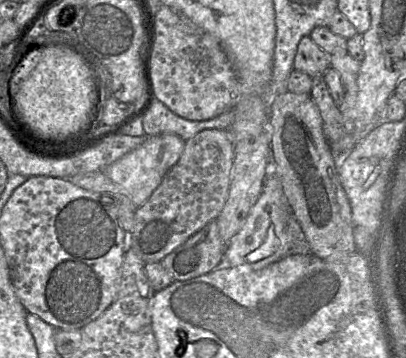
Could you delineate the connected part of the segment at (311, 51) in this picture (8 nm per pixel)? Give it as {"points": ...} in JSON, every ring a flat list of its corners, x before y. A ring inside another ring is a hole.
{"points":[[309,36,303,37,297,47,294,69,313,76,323,76,330,67,331,55,322,50]]}

